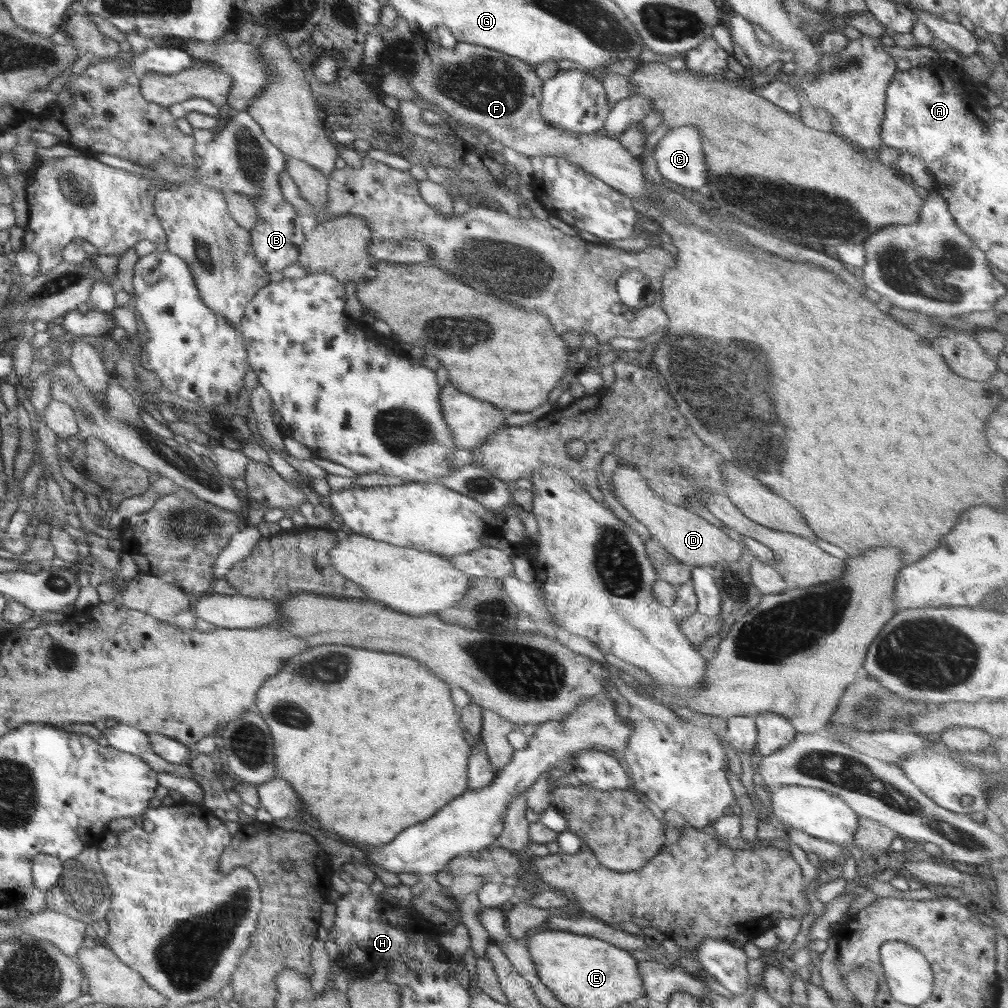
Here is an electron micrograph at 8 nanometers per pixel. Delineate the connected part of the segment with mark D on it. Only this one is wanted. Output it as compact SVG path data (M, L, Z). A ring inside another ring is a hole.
M618 465L608 482L610 482L610 488L613 487L616 500L634 518L648 528L652 539L685 565L691 565L693 568L714 567L719 563L733 564L745 557L740 544L724 534L722 529L708 523L704 518L700 518L692 510L666 502L664 498L660 498L660 494L652 492L652 488L648 486L646 480L636 468Z

